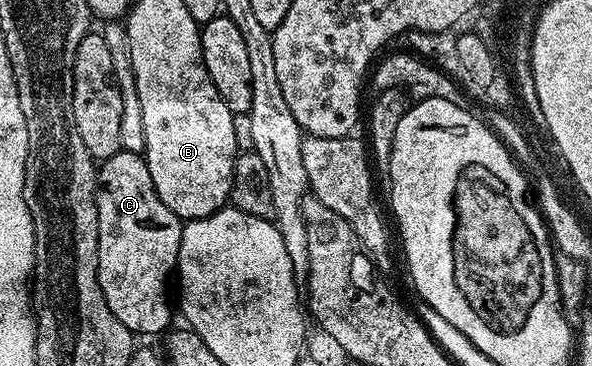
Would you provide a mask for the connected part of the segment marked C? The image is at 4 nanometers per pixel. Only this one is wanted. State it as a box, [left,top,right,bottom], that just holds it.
[95,150,184,336]

